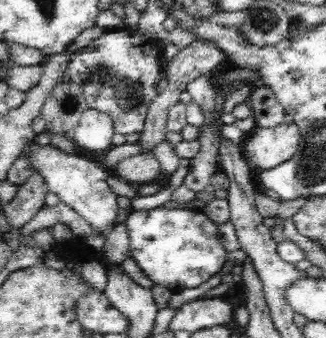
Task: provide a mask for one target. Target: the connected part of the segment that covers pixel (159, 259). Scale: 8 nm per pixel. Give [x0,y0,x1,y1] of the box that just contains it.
[128,206,240,292]

